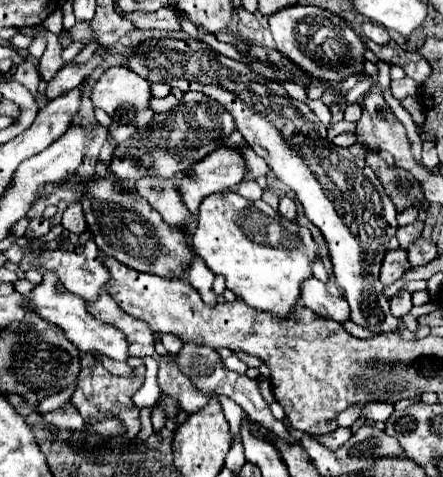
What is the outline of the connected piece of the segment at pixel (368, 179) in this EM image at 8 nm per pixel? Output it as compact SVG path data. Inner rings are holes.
M146 41L128 59L126 67L150 83L164 81L182 91L200 91L224 105L234 115L244 141L298 195L306 217L326 237L336 283L350 303L350 319L370 331L398 329L398 319L390 313L378 279L388 241L398 229L398 211L364 159L354 157L348 149L328 147L326 125L318 121L306 103L292 99L282 85L250 73L242 63L212 51L202 41ZM368 321L378 323L370 325Z

